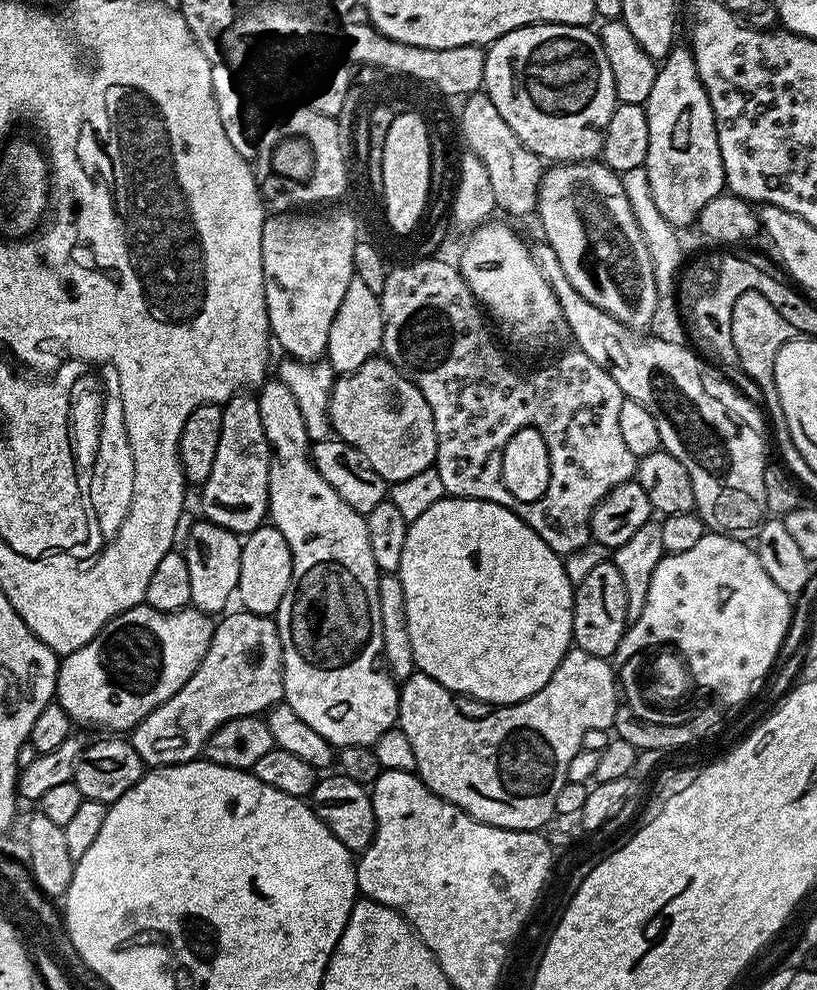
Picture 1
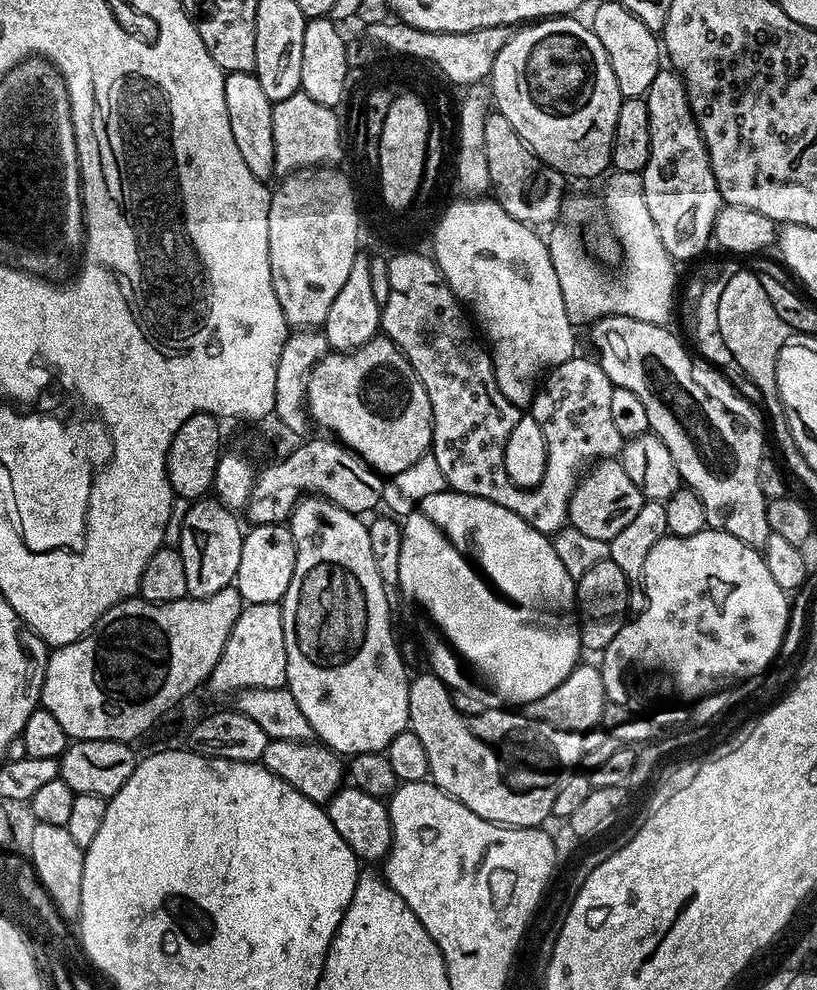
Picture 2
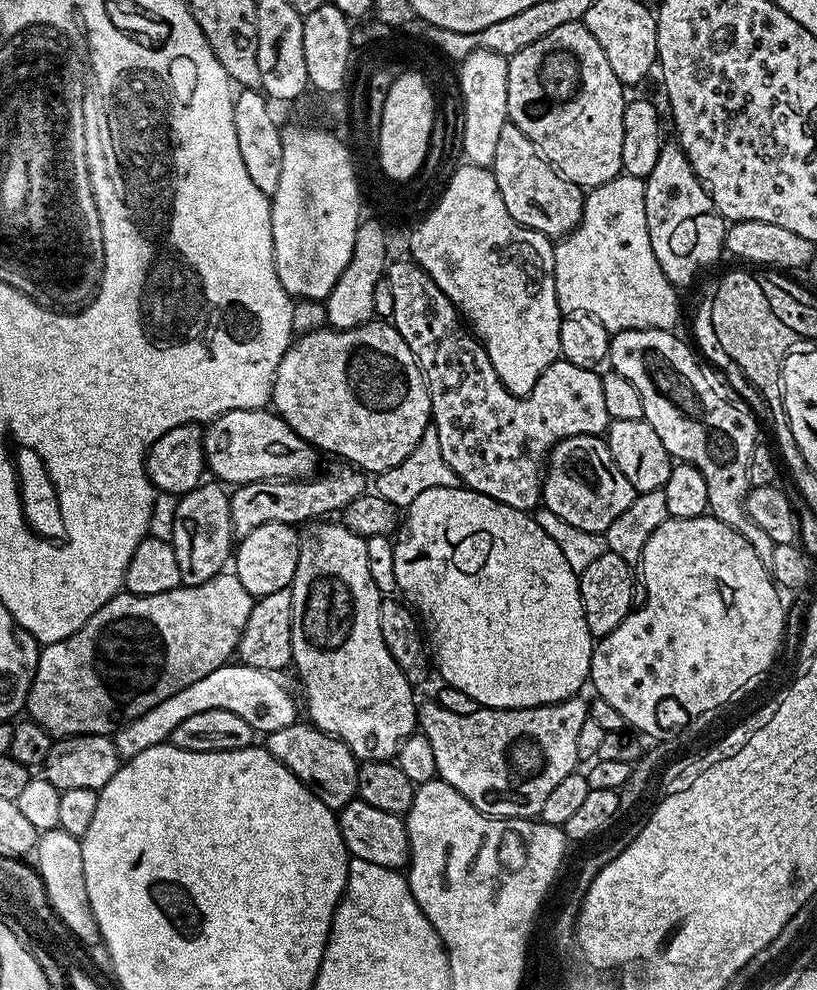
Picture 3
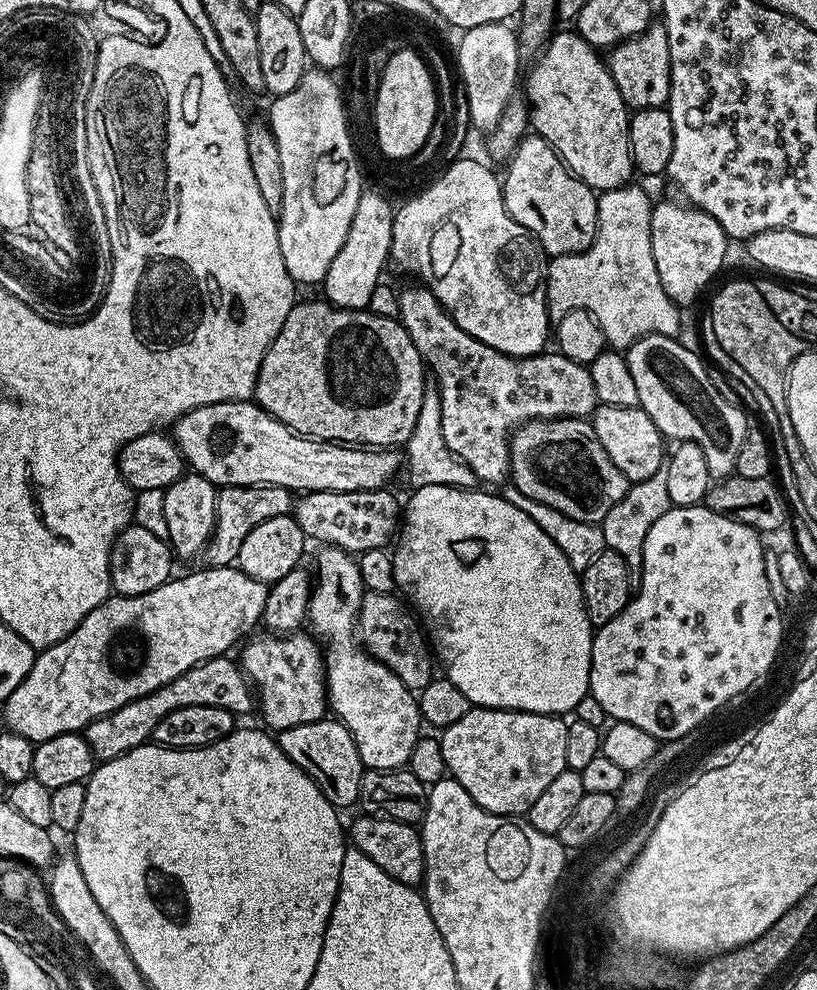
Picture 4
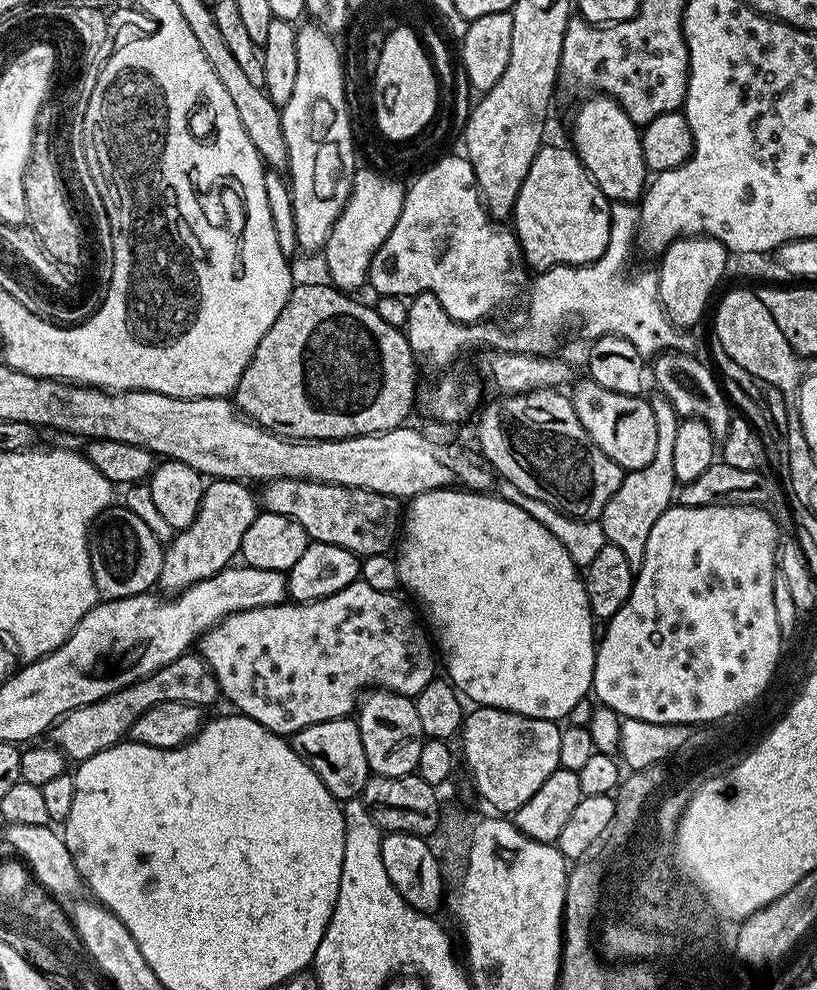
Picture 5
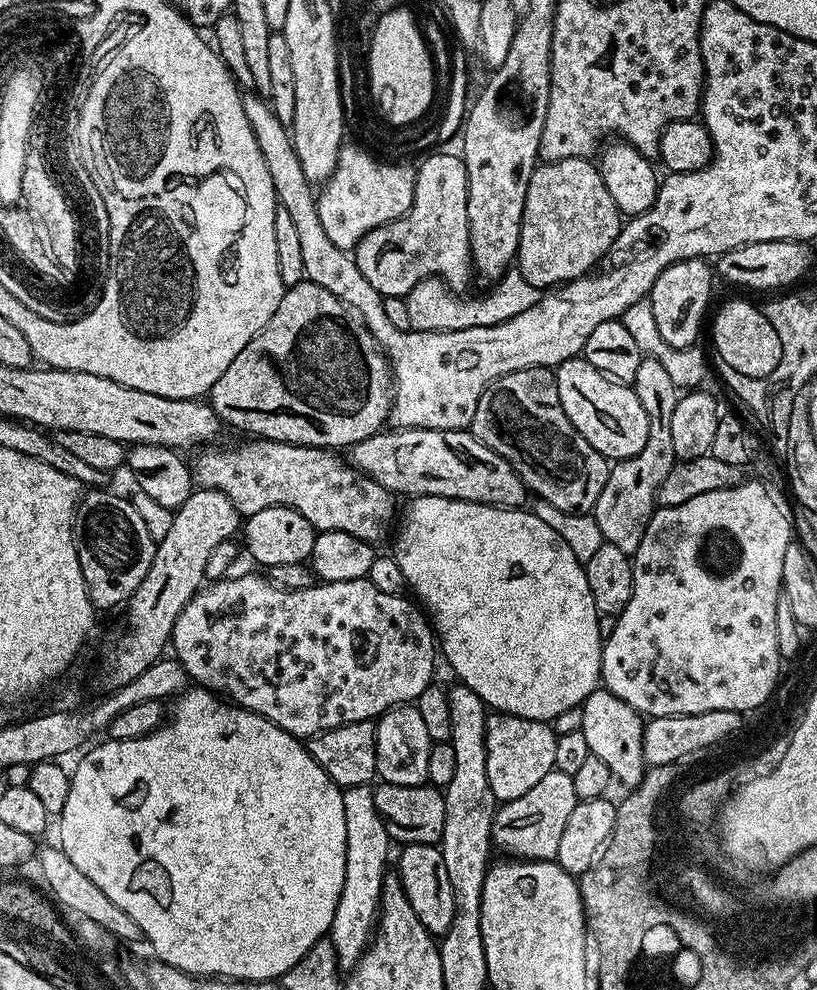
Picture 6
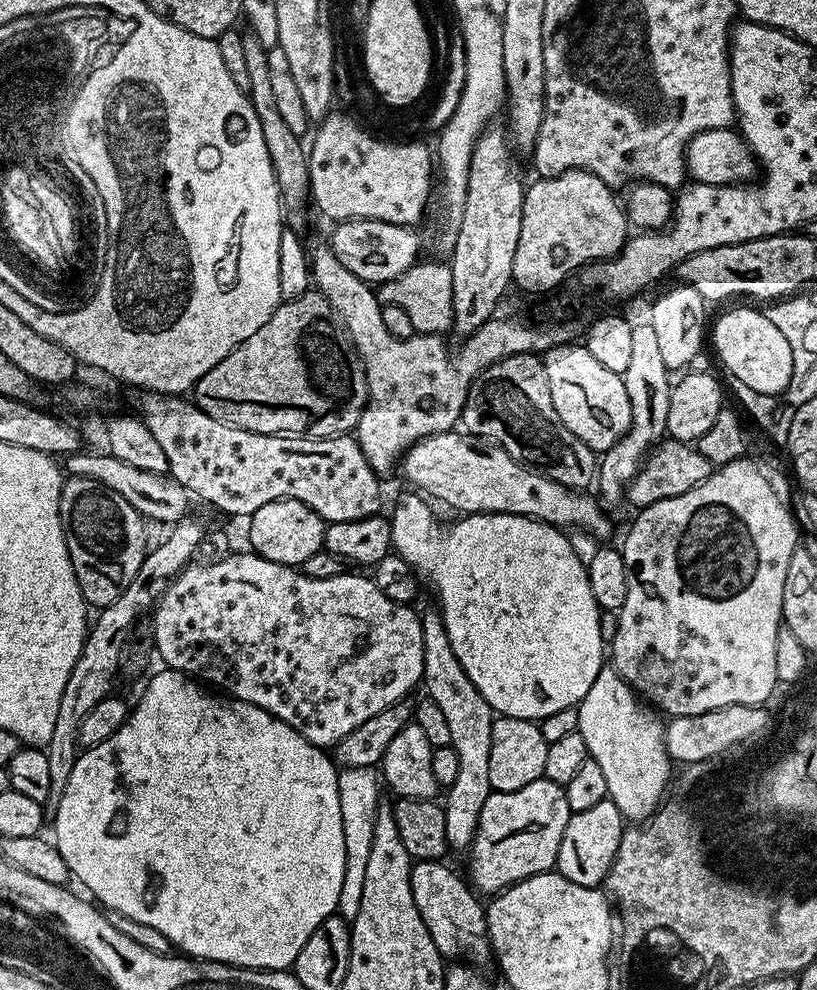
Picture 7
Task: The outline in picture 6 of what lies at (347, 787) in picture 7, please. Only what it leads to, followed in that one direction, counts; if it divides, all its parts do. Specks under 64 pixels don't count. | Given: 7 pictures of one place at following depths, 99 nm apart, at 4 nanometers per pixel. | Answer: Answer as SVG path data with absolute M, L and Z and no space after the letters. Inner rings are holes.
M367 784L343 789L342 810L346 810L346 878L342 882L342 894L338 898L338 910L334 910L334 922L330 929L330 939L338 954L341 969L351 970L360 960L360 955L368 946L374 935L376 918L380 910L380 891L384 885L384 877L388 864L388 847L390 841L388 831L378 814L378 806L374 806L374 794Z

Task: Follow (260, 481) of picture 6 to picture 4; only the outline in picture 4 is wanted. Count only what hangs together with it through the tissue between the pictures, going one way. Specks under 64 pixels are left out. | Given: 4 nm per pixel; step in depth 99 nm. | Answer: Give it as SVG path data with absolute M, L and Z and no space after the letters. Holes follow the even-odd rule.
M387 487L378 488L374 492L331 492L330 490L322 490L321 492L309 492L301 495L294 504L294 515L298 526L304 531L305 537L309 541L317 540L317 545L331 546L333 548L340 548L343 552L351 552L353 554L359 554L366 550L374 550L375 548L387 549L389 545L393 543L394 537L397 535L398 529L402 524L402 504L396 501L396 496L392 492L388 492Z

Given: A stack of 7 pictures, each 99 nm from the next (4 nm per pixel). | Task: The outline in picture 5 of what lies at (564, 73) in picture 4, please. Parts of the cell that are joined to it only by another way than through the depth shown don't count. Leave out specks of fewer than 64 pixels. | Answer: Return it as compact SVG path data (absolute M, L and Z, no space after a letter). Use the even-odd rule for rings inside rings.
M592 94L572 120L572 141L576 157L586 166L594 182L612 202L634 202L644 193L648 168L641 154L641 133L637 124L624 113L617 100L603 94Z

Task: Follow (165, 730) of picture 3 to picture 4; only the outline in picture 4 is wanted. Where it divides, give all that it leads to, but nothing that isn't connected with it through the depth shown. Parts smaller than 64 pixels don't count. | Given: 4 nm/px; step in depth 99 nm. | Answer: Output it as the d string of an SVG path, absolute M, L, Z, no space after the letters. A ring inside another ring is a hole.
M227 655L215 656L201 664L196 664L186 674L178 674L174 682L166 682L158 690L146 694L142 698L134 698L126 702L118 710L106 714L97 720L91 720L82 735L92 747L92 755L97 761L113 760L138 746L149 743L152 740L154 730L166 714L174 714L174 710L182 710L182 706L218 706L225 708L233 714L253 711L254 689L244 674L243 668L235 659Z

